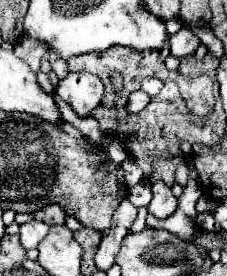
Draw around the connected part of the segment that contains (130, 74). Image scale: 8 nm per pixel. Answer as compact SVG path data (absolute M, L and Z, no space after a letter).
M109 47L107 51L101 51L101 53L87 53L87 55L75 55L71 59L67 59L69 63L69 71L85 71L85 73L93 73L97 75L101 81L105 81L107 89L111 87L111 81L109 81L109 71L121 71L123 73L123 91L121 95L113 95L113 93L107 93L107 97L111 95L113 99L105 99L107 107L125 107L127 105L127 95L133 91L133 89L139 89L141 81L145 77L157 77L157 79L167 79L171 77L169 69L165 67L165 63L161 61L161 55L159 51L135 51L131 47Z

